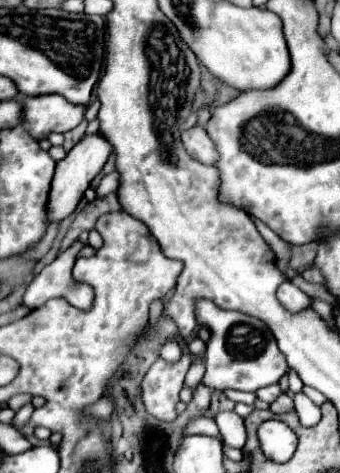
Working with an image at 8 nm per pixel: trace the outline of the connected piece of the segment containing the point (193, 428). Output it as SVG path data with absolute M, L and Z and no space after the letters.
M197 416L197 418L189 420L185 430L183 430L183 434L181 434L181 438L185 438L187 434L211 434L211 436L219 438L219 430L217 430L215 420L213 418L205 418L205 416Z

